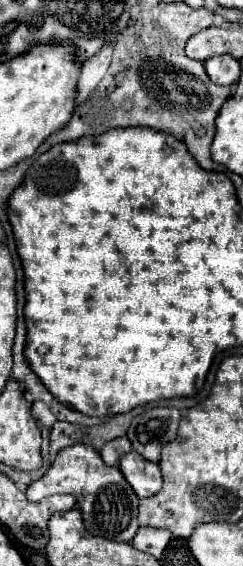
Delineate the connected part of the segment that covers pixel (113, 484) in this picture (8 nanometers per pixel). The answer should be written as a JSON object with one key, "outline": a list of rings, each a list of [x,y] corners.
{"outline":[[[75,444],[63,448],[51,468],[27,488],[27,498],[39,502],[53,494],[71,494],[77,498],[77,506],[83,514],[83,524],[93,536],[101,536],[115,542],[131,542],[139,530],[137,524],[137,504],[139,498],[133,494],[131,486],[123,478],[119,468],[107,466],[99,452],[91,446]]]}

